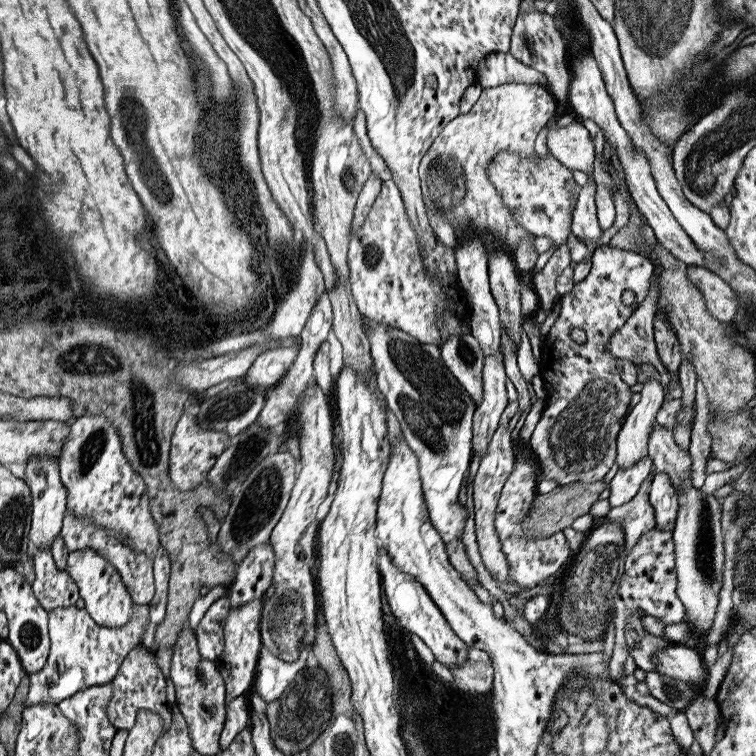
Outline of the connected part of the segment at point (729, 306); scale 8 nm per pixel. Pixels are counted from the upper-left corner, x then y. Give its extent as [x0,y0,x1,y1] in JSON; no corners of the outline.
[689,266,739,322]

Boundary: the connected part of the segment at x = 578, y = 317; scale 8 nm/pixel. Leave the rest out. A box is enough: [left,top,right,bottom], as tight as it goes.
[529,246,653,486]

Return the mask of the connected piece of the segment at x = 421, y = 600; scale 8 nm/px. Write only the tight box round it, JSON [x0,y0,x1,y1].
[377,548,469,670]

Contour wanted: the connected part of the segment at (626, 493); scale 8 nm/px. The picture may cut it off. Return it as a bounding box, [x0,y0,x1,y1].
[609,454,655,508]

